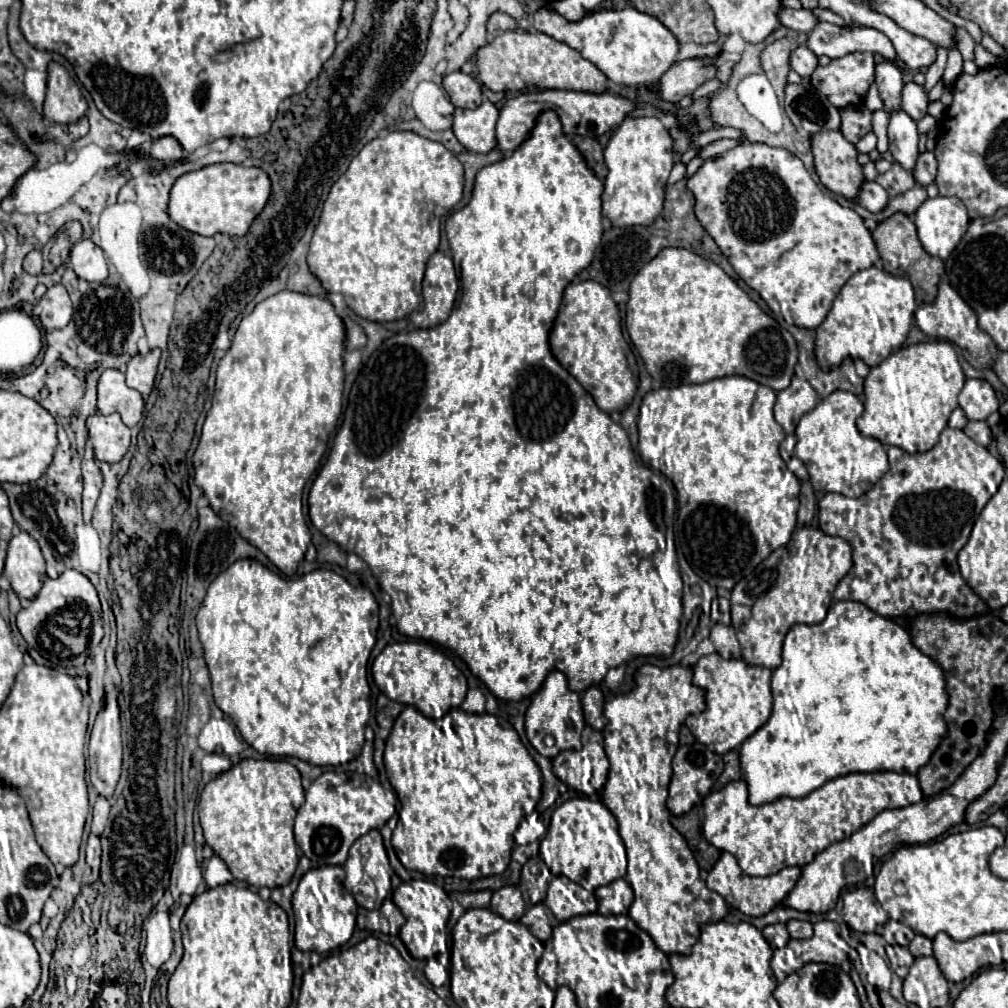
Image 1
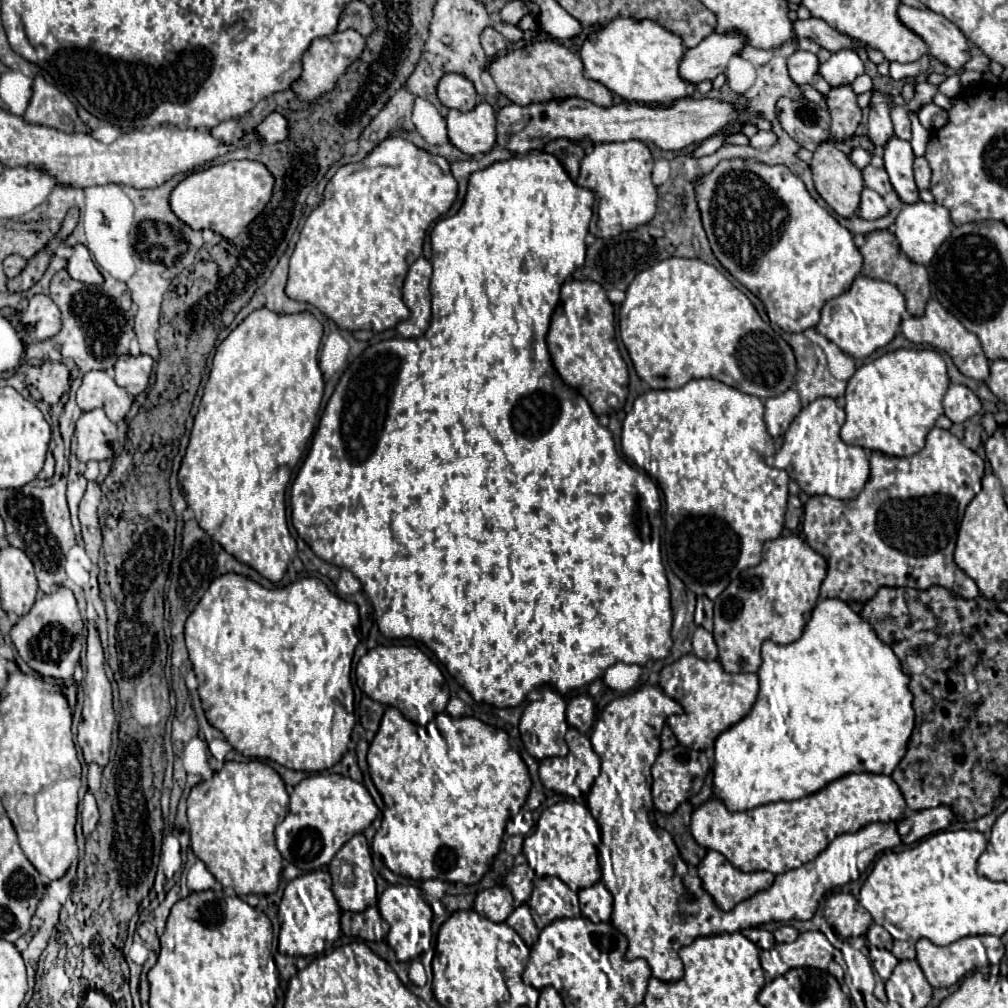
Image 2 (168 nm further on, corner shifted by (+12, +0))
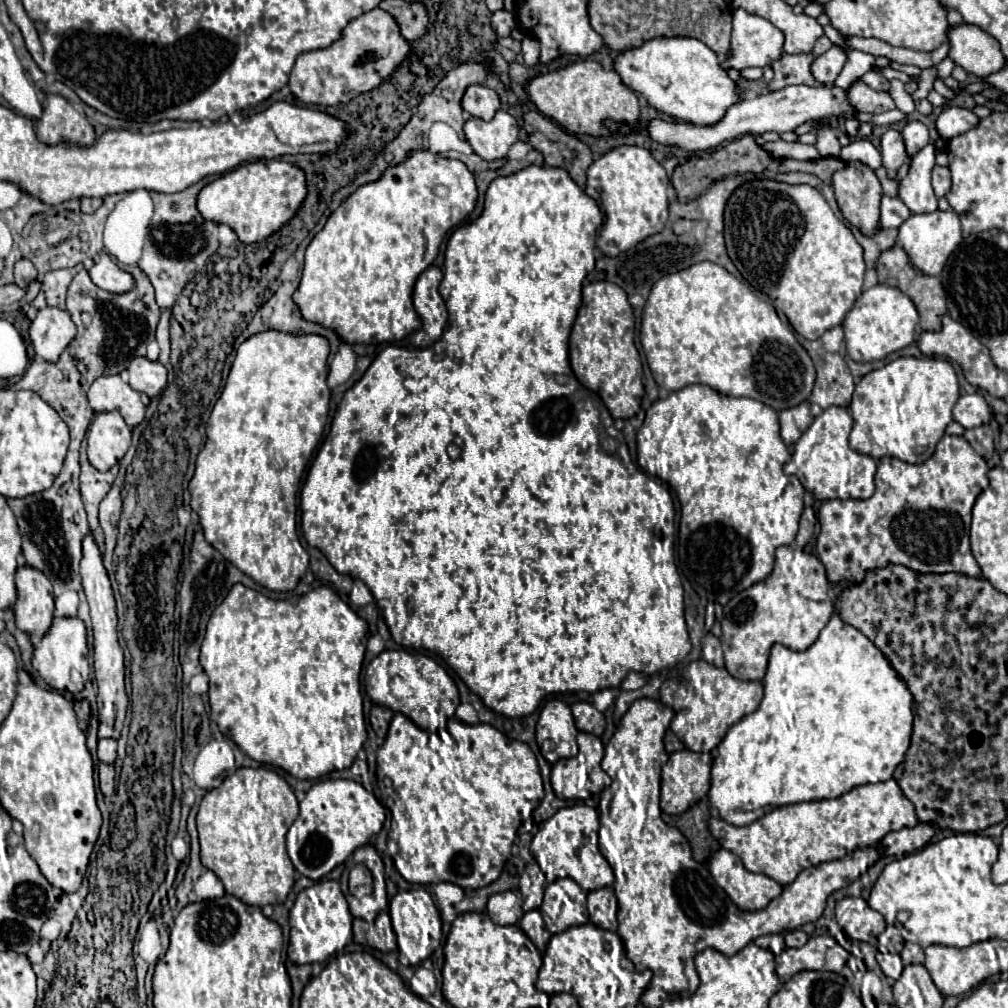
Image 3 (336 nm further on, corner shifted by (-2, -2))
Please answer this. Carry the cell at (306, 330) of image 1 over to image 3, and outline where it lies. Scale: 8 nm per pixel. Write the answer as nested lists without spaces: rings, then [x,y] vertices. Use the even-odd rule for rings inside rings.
[[[267,330],[267,334],[255,334],[255,338],[249,338],[247,342],[243,342],[233,360],[225,388],[211,410],[211,416],[207,422],[207,442],[197,456],[195,474],[189,482],[191,508],[199,514],[199,524],[203,526],[205,540],[215,550],[219,550],[223,554],[223,558],[227,558],[231,564],[235,564],[243,574],[247,574],[251,580],[255,580],[257,584],[261,584],[273,592],[293,590],[309,566],[309,556],[297,538],[297,492],[299,492],[303,474],[323,438],[323,430],[325,430],[325,422],[327,422],[327,414],[329,414],[331,390],[327,386],[327,356],[329,356],[329,342],[317,334],[293,336],[293,334],[271,334],[271,330]]]

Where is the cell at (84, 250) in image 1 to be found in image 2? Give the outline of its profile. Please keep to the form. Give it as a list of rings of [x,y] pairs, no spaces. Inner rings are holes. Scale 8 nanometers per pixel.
[[[77,244],[73,248],[73,256],[67,262],[67,272],[73,280],[85,282],[85,284],[101,284],[103,276],[101,272],[95,268],[89,250],[83,244]]]

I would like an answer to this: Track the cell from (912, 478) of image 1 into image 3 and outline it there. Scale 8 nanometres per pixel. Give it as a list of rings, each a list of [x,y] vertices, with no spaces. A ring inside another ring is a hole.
[[[945,434],[935,454],[919,464],[911,466],[897,458],[881,458],[875,474],[875,494],[867,500],[827,500],[819,510],[821,530],[817,534],[817,558],[827,568],[827,578],[831,582],[845,580],[847,584],[861,582],[867,570],[887,566],[887,562],[903,564],[915,572],[961,572],[973,578],[981,578],[981,570],[977,560],[969,548],[969,524],[971,524],[971,508],[975,498],[989,486],[987,480],[989,466],[983,458],[971,450],[969,442],[963,436]]]

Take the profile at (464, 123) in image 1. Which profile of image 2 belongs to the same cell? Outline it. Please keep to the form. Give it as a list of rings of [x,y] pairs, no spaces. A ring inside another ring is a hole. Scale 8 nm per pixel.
[[[481,102],[469,112],[449,110],[447,114],[449,142],[463,154],[485,154],[495,146],[495,110]]]

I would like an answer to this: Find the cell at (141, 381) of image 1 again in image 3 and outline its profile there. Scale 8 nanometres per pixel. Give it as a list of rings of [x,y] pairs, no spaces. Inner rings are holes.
[[[135,358],[129,368],[129,386],[137,392],[147,394],[149,398],[157,396],[167,384],[167,370],[159,362],[151,362],[147,358]]]

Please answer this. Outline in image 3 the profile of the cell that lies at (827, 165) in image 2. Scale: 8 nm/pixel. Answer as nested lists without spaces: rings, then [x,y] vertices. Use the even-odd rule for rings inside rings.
[[[849,164],[833,174],[833,192],[843,218],[859,228],[863,236],[873,236],[879,230],[881,184],[875,172],[861,164]]]

